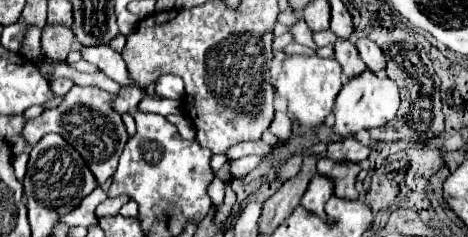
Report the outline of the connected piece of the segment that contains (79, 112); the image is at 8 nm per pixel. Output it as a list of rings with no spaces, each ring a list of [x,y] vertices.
[[[72,86],[60,106],[44,110],[36,120],[28,120],[20,136],[28,142],[28,146],[32,146],[48,132],[60,134],[70,146],[74,146],[82,154],[98,186],[102,186],[116,172],[118,158],[128,142],[126,128],[122,124],[120,114],[112,108],[112,100],[111,94],[98,90],[96,86]]]

